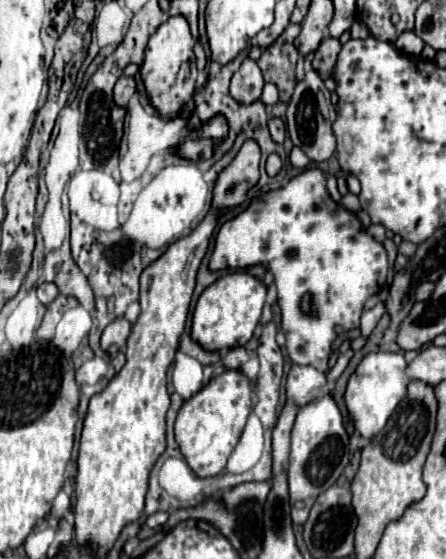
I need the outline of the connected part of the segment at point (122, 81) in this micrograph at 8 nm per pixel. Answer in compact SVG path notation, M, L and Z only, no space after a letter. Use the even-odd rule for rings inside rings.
M120 76L116 86L114 86L114 100L116 100L116 104L118 106L126 106L134 92L136 92L136 80L128 78L128 76Z

